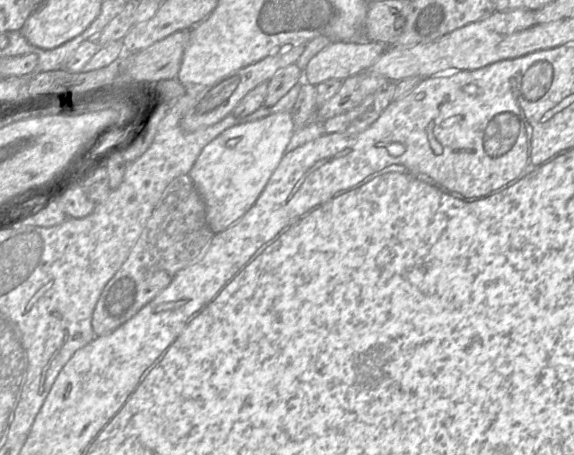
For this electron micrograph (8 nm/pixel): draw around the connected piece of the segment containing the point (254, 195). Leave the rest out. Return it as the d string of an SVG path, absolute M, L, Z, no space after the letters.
M282 111L253 122L232 126L203 148L187 175L191 178L204 202L207 225L213 234L228 229L254 205L271 175L287 153L287 145L295 130L296 127L290 112Z

